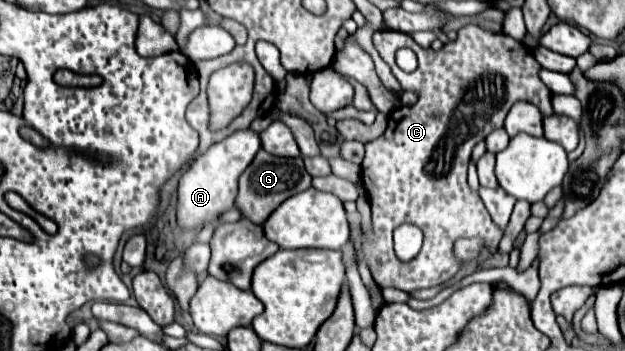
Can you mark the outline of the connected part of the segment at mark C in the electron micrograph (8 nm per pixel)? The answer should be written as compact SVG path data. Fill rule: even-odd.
M476 25L462 27L458 31L458 39L444 45L442 51L422 49L414 39L400 31L376 31L372 35L372 43L380 57L390 65L394 77L400 81L404 91L416 91L420 95L420 101L412 107L398 107L392 117L388 117L388 129L380 139L374 139L366 143L366 157L362 163L362 185L366 187L370 195L370 207L372 207L372 235L364 235L362 239L362 251L364 261L368 263L368 269L372 273L372 279L384 289L394 287L400 291L412 291L412 289L424 289L424 287L436 287L458 271L458 261L452 255L452 243L458 237L482 237L484 249L478 256L478 264L490 259L497 252L503 233L492 221L486 207L482 207L482 199L474 195L474 191L468 187L466 181L466 167L472 153L472 147L486 139L490 131L496 127L502 127L504 117L508 115L510 107L516 101L530 101L542 111L542 81L538 77L540 65L534 59L532 51L526 49L520 41L514 41L512 37L504 33L488 33ZM400 47L408 47L418 57L418 69L414 73L404 73L396 61L394 53ZM412 223L422 229L424 233L424 245L422 251L412 261L400 261L394 253L392 243L392 231L402 225Z

